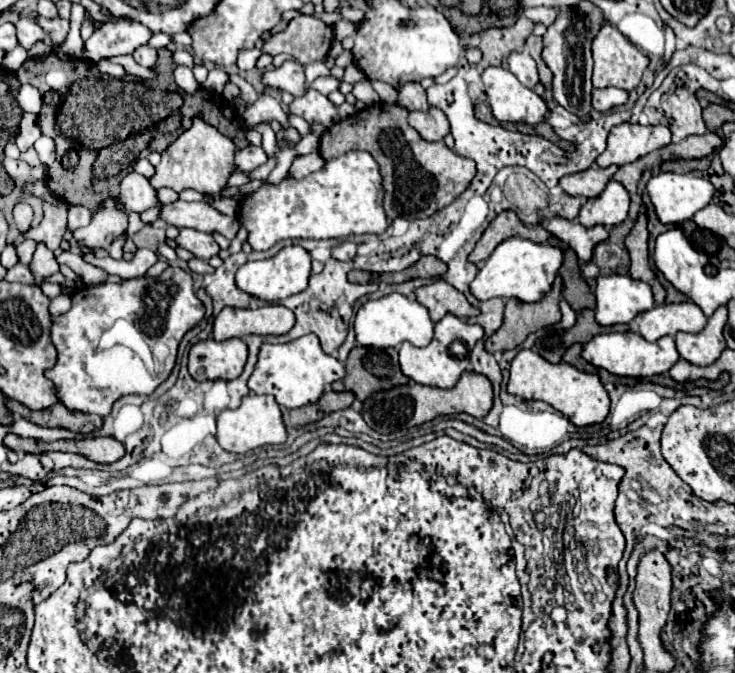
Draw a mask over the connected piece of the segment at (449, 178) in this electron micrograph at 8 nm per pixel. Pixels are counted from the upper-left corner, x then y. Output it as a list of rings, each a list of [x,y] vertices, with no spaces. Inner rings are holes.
[[[376,103],[366,107],[362,113],[356,113],[348,119],[338,121],[328,127],[320,137],[320,155],[332,159],[344,155],[352,149],[368,151],[380,165],[384,177],[384,209],[390,219],[424,219],[434,215],[438,209],[450,205],[474,179],[476,163],[468,157],[456,155],[446,147],[444,141],[428,143],[416,129],[408,125],[408,109],[400,105]],[[430,175],[434,179],[432,201],[430,201]]]

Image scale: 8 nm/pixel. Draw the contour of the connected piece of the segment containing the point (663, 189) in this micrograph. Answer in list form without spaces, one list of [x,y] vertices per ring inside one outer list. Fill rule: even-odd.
[[[690,173],[654,175],[646,189],[656,207],[658,219],[674,225],[692,219],[692,215],[706,207],[714,195],[714,187],[708,179]]]

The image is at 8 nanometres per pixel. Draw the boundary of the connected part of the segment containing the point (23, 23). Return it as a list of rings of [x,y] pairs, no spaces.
[[[20,17],[20,21],[16,21],[16,31],[18,31],[18,41],[24,49],[30,49],[36,41],[46,37],[42,27],[36,25],[34,21],[30,21],[28,17]]]

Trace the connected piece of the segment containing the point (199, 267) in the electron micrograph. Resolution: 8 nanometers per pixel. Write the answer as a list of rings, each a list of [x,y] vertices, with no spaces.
[[[192,257],[192,259],[188,261],[188,267],[190,267],[190,271],[194,271],[194,273],[202,273],[202,275],[214,271],[214,267],[212,267],[208,261],[198,259],[198,257]]]

